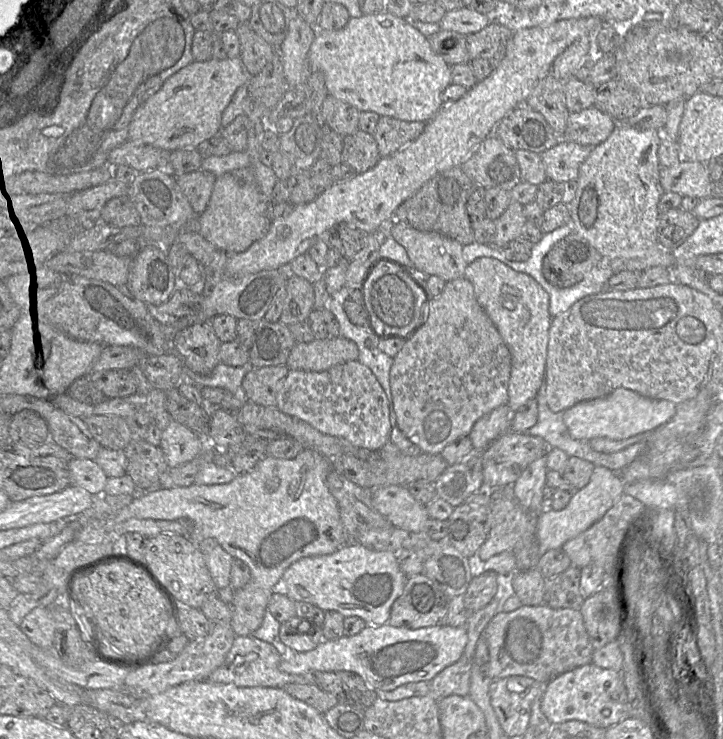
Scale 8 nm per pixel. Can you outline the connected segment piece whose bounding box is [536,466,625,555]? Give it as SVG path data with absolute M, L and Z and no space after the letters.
M595 466L589 482L583 488L573 492L564 509L556 511L544 507L538 513L536 528L536 538L541 555L548 550L561 548L568 540L577 537L600 520L624 493L624 485L618 472Z

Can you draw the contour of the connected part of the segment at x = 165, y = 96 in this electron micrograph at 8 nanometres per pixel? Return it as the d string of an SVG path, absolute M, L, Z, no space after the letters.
M240 56L193 61L169 77L158 92L138 107L129 125L128 140L169 152L197 149L219 134L222 113L248 78Z

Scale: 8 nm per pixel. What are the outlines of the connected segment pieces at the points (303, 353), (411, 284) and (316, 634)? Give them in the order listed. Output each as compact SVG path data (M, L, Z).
M341 336L296 343L286 365L289 370L320 372L335 365L357 360L359 350L355 342Z
M384 259L369 272L362 285L363 305L369 314L369 326L379 337L407 336L415 328L424 303L430 297L427 287L416 283L400 266Z
M293 617L281 623L279 637L292 652L303 653L315 649L323 640L323 627L309 620Z

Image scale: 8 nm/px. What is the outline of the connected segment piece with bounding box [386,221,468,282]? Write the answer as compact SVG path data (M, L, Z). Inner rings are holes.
M392 221L387 225L386 230L396 242L405 248L413 263L413 268L426 275L440 277L446 282L464 277L468 263L463 258L463 245L458 241L436 232L419 231L399 221Z

